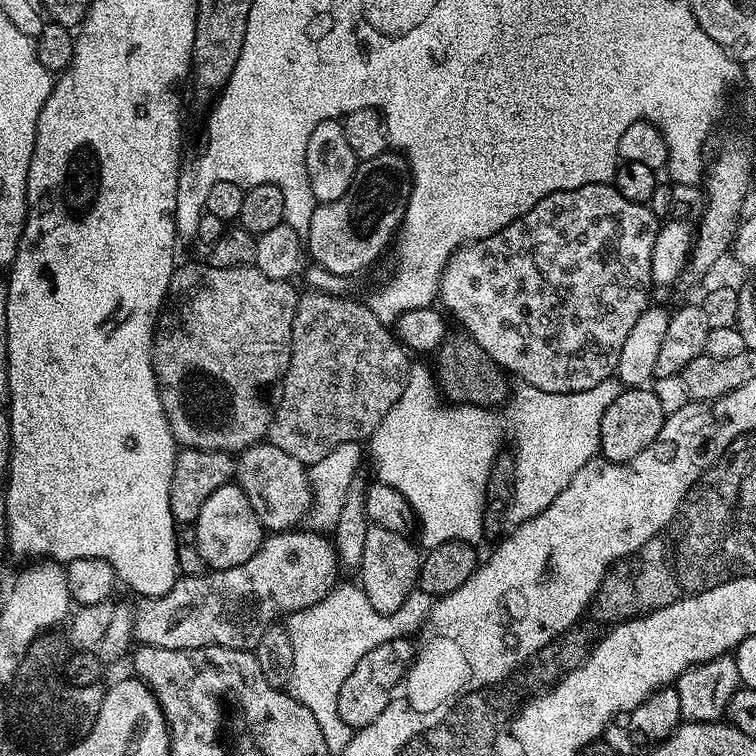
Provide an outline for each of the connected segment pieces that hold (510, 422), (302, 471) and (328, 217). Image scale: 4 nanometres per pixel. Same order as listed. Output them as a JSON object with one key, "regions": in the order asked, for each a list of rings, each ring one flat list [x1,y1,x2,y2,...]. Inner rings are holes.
{"regions":[[[413,363,408,369,402,398,390,406,386,418,374,430,366,448,372,451,372,464,376,467,375,479,390,486,406,498,412,507,415,523,420,524,420,540,425,549,451,540,479,541,482,536,482,518,488,494,488,475,496,457,501,455,504,439,512,440,516,457,516,487,510,501,511,507,528,508,528,516,537,516,570,486,570,478,590,461,597,459,600,450,602,414,606,406,618,398,622,391,619,380,603,380,590,390,550,394,534,386,520,382,511,389,506,403,499,410,480,408,476,404,453,404,443,402,437,377,424,364]],[[261,442,251,444,235,457,235,483,250,498,250,506,254,506,254,514,258,514,258,522,269,533,287,532,293,529,300,519,309,515,312,506,312,487,309,484,309,473,298,458,290,458,278,446]],[[395,150,378,158,361,160,350,182,350,190,334,202,317,204,306,237,306,252,332,276,356,276,384,252,384,247,403,225,412,193,412,174,407,159]]]}

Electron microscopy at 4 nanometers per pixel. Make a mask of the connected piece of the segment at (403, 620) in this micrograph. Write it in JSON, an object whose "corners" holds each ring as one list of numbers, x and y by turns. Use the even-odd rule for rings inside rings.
{"corners":[[340,582,328,591,326,598,314,602,314,606,306,606,287,617,290,646,294,646,294,666,287,687,290,695,302,702,302,706,314,714,318,726,322,726,322,738,326,738,329,753,339,754,346,750,354,731,342,720,342,714,338,714,338,690,342,690,342,682,350,678,354,666,358,666,358,661,366,658,374,646,419,633,433,603,433,596,415,590,400,609,382,614,370,606,359,583]]}

